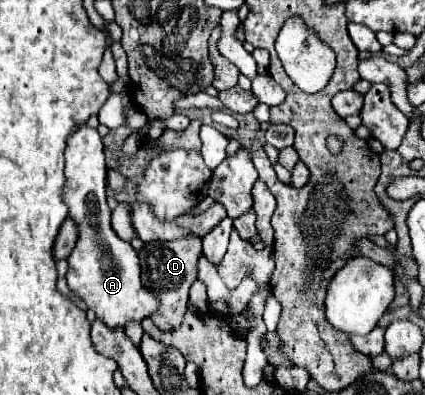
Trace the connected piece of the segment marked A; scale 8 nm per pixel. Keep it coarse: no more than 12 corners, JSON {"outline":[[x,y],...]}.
{"outline":[[95,128],[65,150],[63,202],[79,226],[69,288],[109,328],[143,322],[159,300],[139,256],[111,228]]}

